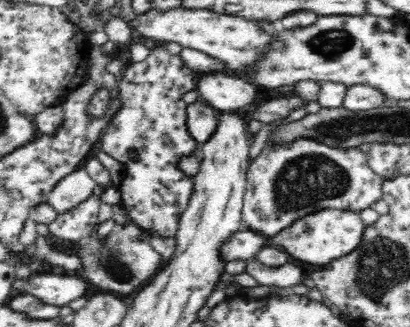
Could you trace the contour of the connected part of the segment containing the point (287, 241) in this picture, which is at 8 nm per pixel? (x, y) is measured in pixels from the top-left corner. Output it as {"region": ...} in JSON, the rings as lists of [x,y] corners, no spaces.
{"region":[[[327,208],[295,220],[276,236],[270,237],[270,244],[282,246],[293,262],[300,260],[306,264],[322,266],[349,255],[355,248],[358,248],[362,242],[365,228],[359,213]]]}

